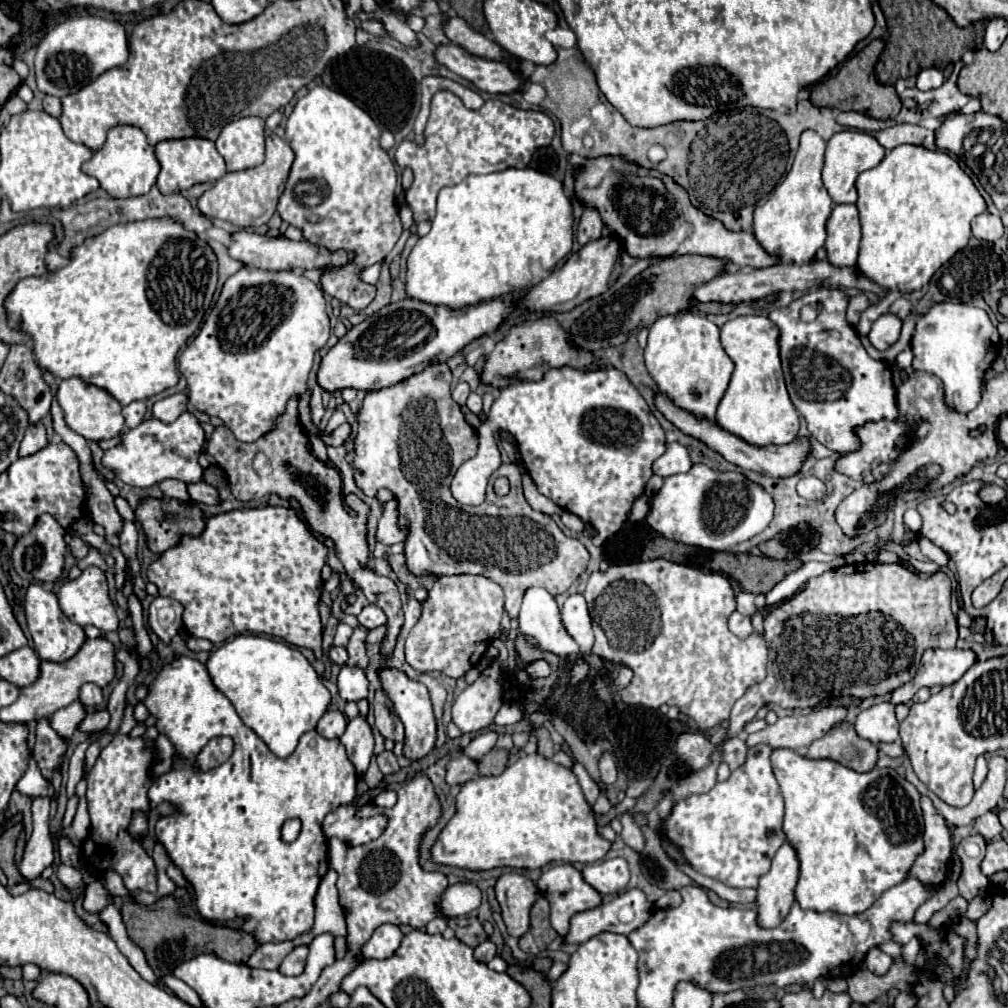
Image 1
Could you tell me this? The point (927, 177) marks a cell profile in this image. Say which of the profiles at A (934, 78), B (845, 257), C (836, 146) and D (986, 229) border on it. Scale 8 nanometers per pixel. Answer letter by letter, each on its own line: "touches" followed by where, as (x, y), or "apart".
A: apart
B: touches (861, 233)
C: touches (863, 171)
D: touches (971, 222)

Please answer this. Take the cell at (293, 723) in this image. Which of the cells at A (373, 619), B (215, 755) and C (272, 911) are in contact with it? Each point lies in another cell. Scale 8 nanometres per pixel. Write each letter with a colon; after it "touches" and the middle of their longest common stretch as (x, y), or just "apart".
A: apart
B: apart
C: touches (247, 725)

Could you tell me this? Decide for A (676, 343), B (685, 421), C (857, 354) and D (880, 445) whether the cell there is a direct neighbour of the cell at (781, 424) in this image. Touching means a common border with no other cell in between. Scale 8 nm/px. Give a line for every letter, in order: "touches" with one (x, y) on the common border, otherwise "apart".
A: touches (731, 372)
B: touches (746, 441)
C: touches (781, 366)
D: apart

